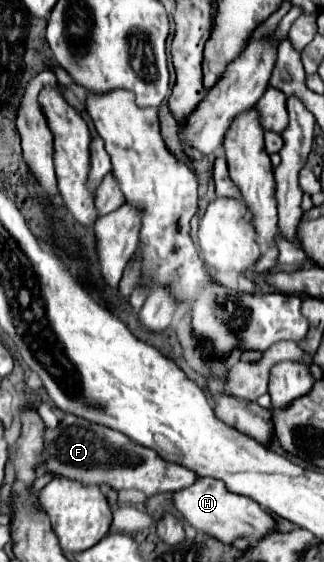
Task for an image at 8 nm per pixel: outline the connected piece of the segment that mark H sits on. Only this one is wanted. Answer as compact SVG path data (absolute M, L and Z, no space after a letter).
M200 478L192 486L174 492L172 502L184 524L196 528L202 534L214 536L216 540L222 540L224 544L230 544L238 536L250 536L258 540L266 536L266 532L272 532L274 528L272 516L262 506L258 506L254 500L246 496L228 492L226 486L214 478Z

